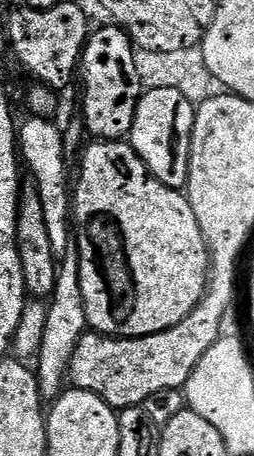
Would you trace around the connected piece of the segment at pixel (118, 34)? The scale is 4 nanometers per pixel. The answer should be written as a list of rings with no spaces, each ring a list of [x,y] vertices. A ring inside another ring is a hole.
[[[116,24],[101,26],[90,33],[81,53],[79,82],[85,89],[81,98],[81,114],[86,135],[102,142],[119,142],[128,139],[135,124],[135,112],[143,93],[139,68],[138,51],[129,33]]]

